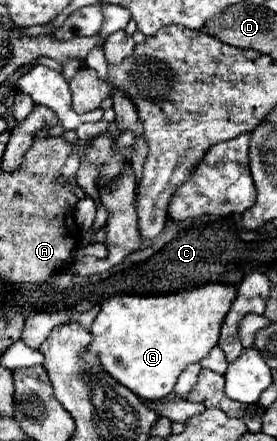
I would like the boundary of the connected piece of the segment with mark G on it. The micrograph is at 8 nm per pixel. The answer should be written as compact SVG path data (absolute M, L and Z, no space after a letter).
M206 284L202 288L186 288L182 292L162 296L136 296L136 294L112 296L102 304L102 310L90 328L94 342L88 346L88 350L98 354L106 372L120 384L130 388L136 396L140 396L142 400L162 400L174 390L174 384L182 374L182 370L188 364L206 358L208 352L218 344L220 326L234 298L236 288L224 284Z

